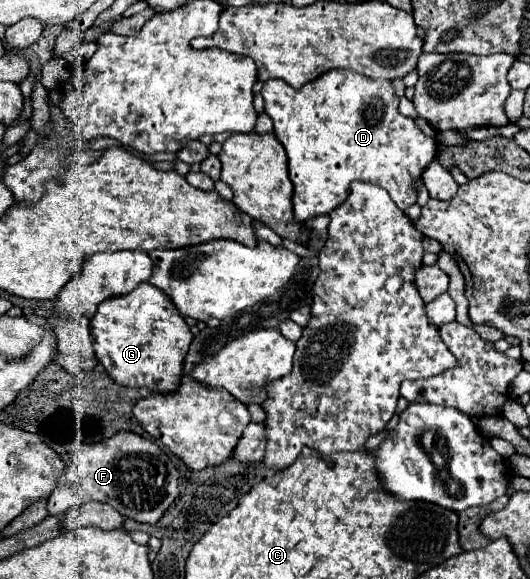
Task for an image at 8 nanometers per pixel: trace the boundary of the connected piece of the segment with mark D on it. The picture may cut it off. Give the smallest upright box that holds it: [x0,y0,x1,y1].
[261,68,437,222]

